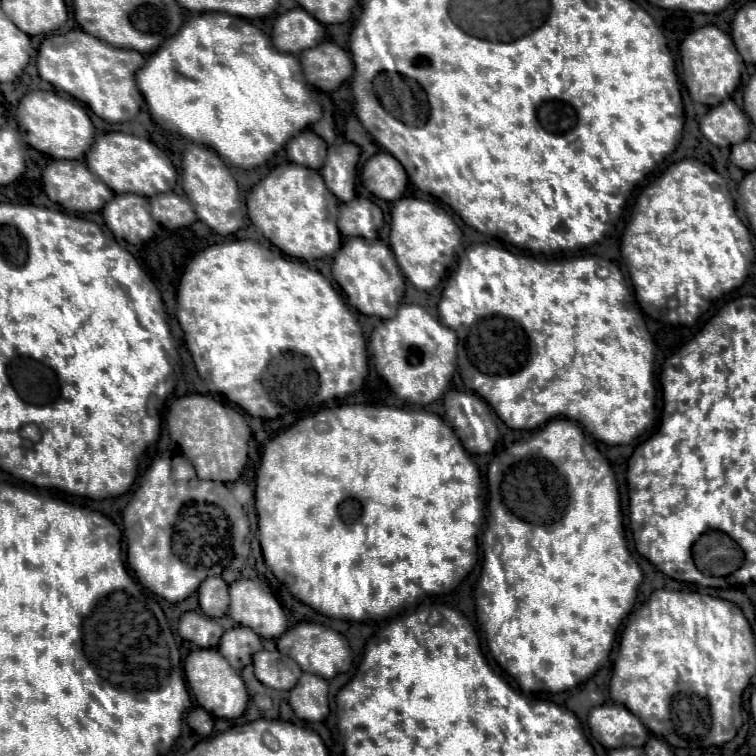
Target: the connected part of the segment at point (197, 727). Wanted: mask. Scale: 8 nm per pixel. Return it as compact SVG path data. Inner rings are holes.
M199 706L187 714L187 724L201 736L211 736L213 732L213 716Z

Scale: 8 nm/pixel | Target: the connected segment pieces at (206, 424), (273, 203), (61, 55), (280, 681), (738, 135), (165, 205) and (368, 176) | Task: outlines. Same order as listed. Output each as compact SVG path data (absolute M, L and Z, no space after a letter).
M191 394L171 404L167 426L171 440L181 446L183 456L191 460L199 478L235 482L241 476L247 462L247 440L251 438L251 430L237 410L217 402L213 396Z
M293 162L271 168L247 194L247 212L255 228L281 252L299 260L329 258L339 250L341 234L337 228L337 206L339 202L323 184L321 174Z
M69 30L67 34L55 34L43 40L37 56L39 76L89 106L99 118L115 124L133 120L141 104L145 102L137 84L135 72L145 62L141 52L115 48L83 30Z
M259 650L253 656L253 666L257 680L275 690L291 690L301 676L299 664L281 652Z
M727 98L703 116L701 132L717 146L733 146L749 136L749 118L731 98Z
M175 192L157 194L149 200L149 204L151 204L151 216L169 230L191 226L197 220L193 206L187 200L179 198Z
M379 152L365 162L361 182L377 198L393 202L403 196L407 188L407 174L399 160L395 160L389 152Z

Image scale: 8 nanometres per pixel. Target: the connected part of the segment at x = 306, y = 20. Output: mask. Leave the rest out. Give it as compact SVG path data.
M293 8L277 16L271 38L277 50L299 54L301 50L313 48L321 42L323 26L303 8Z

